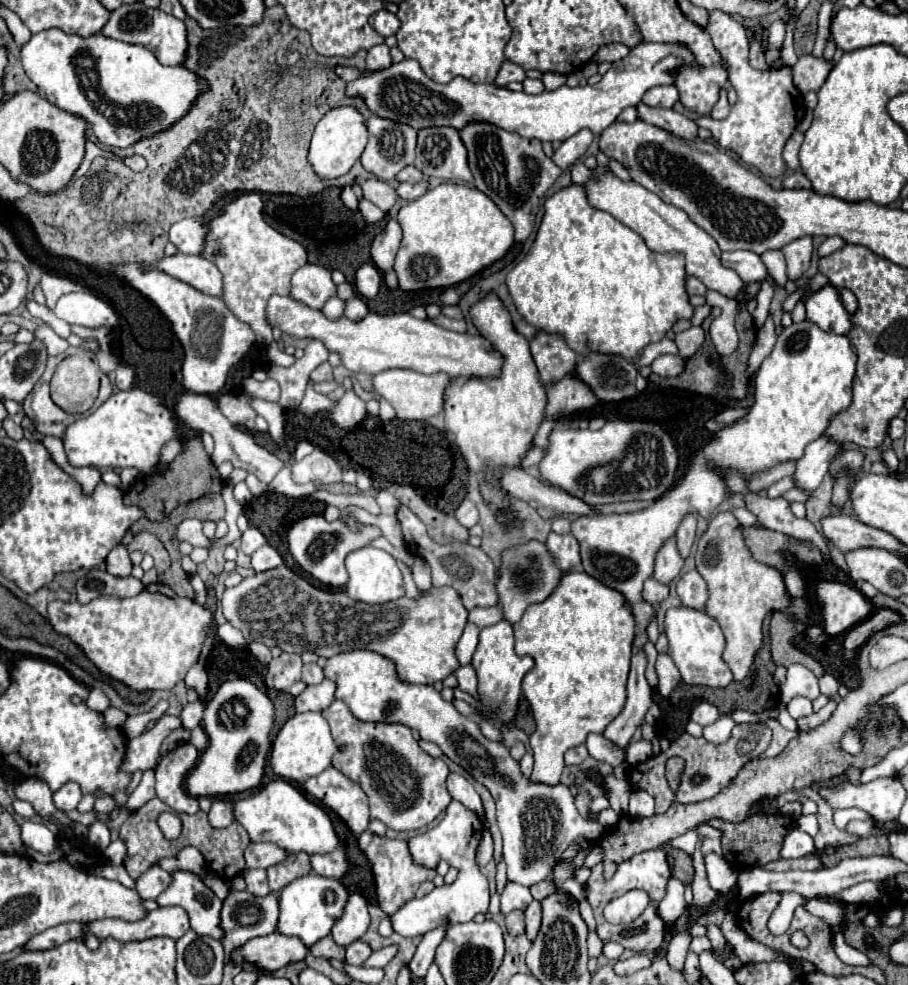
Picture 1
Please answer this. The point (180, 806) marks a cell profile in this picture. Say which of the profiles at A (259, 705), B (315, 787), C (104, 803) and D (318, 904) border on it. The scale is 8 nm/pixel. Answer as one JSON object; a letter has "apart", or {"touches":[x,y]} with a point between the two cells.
{"A":{"touches":[186,777]},"B":"apart","C":"apart","D":"apart"}

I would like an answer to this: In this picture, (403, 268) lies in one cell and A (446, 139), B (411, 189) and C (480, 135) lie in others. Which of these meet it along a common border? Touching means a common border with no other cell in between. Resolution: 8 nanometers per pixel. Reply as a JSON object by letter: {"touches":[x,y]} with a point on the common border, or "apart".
{"A":{"touches":[456,180]},"B":{"touches":[418,197]},"C":{"touches":[498,208]}}

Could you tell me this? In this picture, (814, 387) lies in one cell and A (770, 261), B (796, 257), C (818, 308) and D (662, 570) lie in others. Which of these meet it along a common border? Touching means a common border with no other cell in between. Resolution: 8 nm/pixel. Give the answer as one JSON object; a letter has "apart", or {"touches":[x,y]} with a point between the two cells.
{"A":"apart","B":"apart","C":{"touches":[822,328]},"D":{"touches":[658,550]}}

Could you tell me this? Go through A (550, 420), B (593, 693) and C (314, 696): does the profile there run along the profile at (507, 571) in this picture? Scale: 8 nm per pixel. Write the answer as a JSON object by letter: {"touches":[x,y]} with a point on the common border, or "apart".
{"A":"apart","B":{"touches":[542,600]},"C":"apart"}

